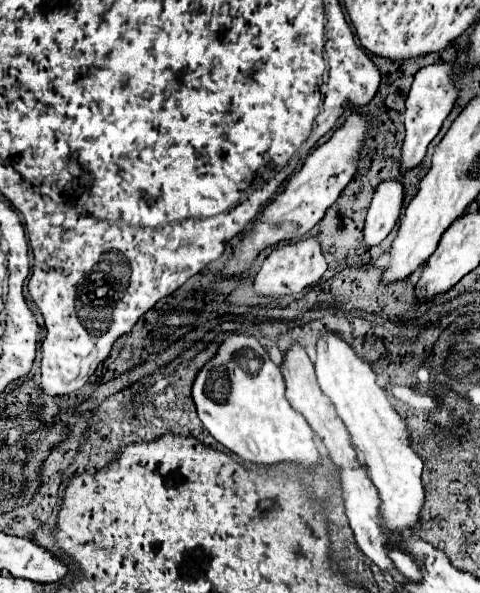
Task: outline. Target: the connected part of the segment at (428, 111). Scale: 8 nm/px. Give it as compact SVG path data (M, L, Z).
M435 64L435 66L425 66L415 74L413 86L407 94L405 100L405 142L401 146L401 158L399 158L399 172L405 174L413 168L417 168L425 154L427 146L431 140L439 134L443 120L449 116L453 104L457 98L457 76L455 76L455 66L453 64Z

